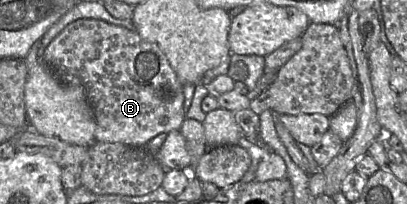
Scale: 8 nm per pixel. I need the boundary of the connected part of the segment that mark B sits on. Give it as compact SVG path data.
M79 19L68 24L52 40L43 52L42 61L60 81L78 84L85 89L96 121L96 142L146 147L155 136L180 130L186 119L183 84L162 50L156 44L143 40L135 30L98 19Z

